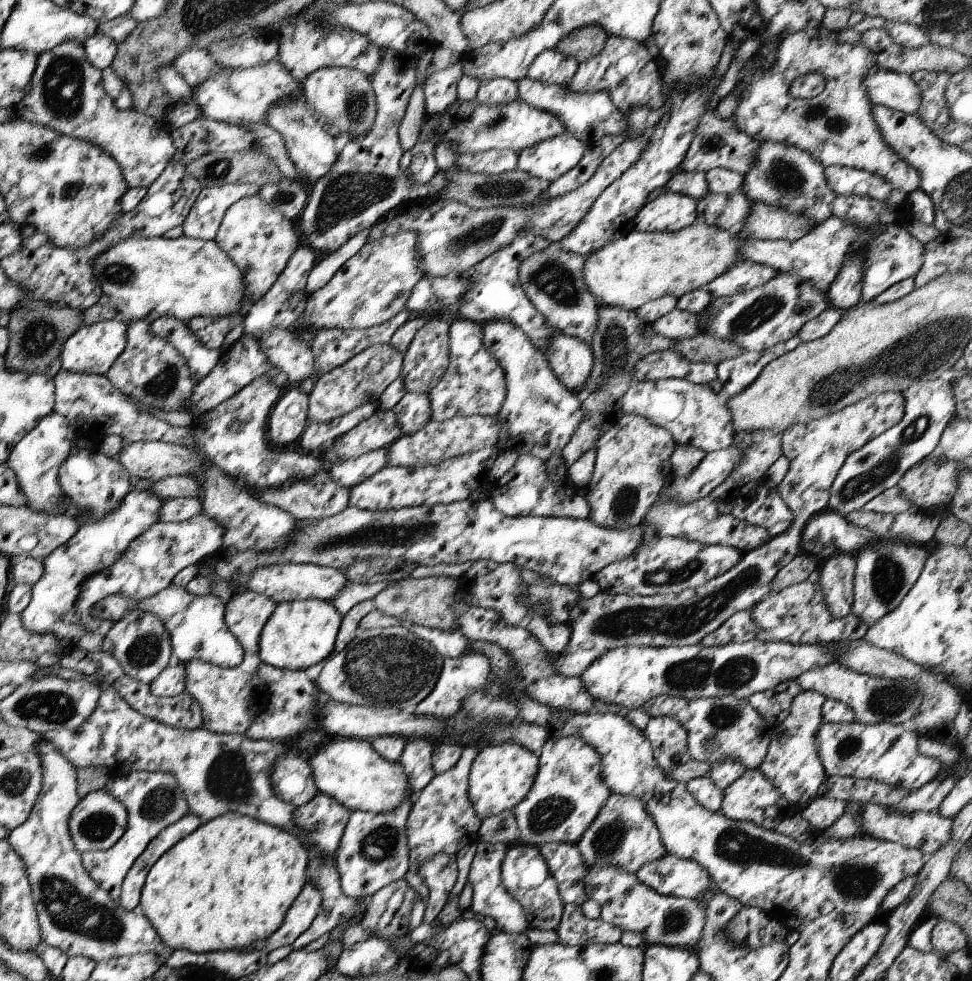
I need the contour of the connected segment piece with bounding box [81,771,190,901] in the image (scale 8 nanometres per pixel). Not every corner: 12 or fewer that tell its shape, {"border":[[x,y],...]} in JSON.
{"border":[[134,772],[118,800],[126,832],[108,850],[81,854],[114,900],[134,861],[190,812],[170,773]]}

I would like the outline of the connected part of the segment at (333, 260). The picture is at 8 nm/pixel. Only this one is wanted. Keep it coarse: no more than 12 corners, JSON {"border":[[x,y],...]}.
{"border":[[359,232],[312,268],[309,295],[326,286],[338,269],[367,243]]}

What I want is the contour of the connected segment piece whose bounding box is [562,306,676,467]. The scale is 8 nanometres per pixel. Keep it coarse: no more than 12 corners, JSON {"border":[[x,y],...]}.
{"border":[[600,306],[590,346],[603,383],[562,452],[567,467],[593,453],[624,415],[636,363],[672,349],[636,310]]}

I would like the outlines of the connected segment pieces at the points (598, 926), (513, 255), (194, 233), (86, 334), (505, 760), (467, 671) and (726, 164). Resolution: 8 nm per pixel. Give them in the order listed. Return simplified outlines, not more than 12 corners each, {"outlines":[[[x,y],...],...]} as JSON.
{"outlines":[[[563,905],[555,929],[568,946],[614,944],[621,930],[589,919],[582,907]],[[522,233],[460,275],[460,316],[516,323],[538,350],[553,327],[519,268],[551,241]],[[255,183],[202,187],[184,219],[185,237],[211,241],[224,213]],[[119,318],[84,324],[64,343],[61,368],[104,375],[124,352]],[[505,741],[482,745],[469,799],[484,819],[514,809],[539,756]],[[470,649],[443,660],[414,715],[447,721],[487,683],[491,666]],[[712,109],[679,168],[744,176],[761,143]]]}

